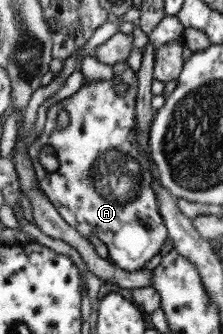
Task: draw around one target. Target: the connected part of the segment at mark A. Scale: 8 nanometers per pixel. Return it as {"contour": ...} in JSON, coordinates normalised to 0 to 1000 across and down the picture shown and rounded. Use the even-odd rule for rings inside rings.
{"contour":[[[534,183],[502,192],[507,231],[534,228],[538,240],[570,254],[561,278],[552,284],[525,284],[498,260],[498,243],[489,240],[422,240],[381,243],[363,249],[359,260],[314,287],[287,293],[278,302],[256,302],[238,314],[211,323],[202,335],[202,365],[175,407],[117,443],[117,458],[143,491],[170,560],[197,575],[197,584],[220,596],[220,605],[238,614],[238,623],[260,635],[260,644],[309,674],[323,677],[381,719],[422,701],[471,734],[484,754],[484,778],[520,793],[525,802],[570,814],[623,811],[641,805],[641,790],[668,784],[695,760],[709,760],[717,737],[749,713],[753,701],[722,653],[700,587],[682,560],[682,497],[664,482],[664,473],[628,452],[628,437],[610,422],[610,359],[605,359],[605,308],[610,308],[610,222],[570,195],[561,183]],[[283,326],[309,347],[305,377],[283,386],[251,386],[247,359],[256,350],[256,332]],[[220,434],[242,449],[247,470],[260,479],[260,500],[233,512],[202,512],[193,497],[175,488],[166,464],[188,437]]]}

